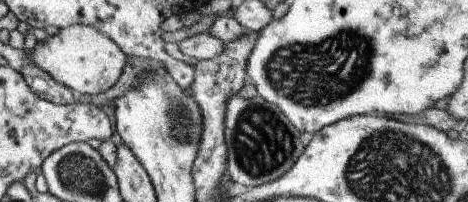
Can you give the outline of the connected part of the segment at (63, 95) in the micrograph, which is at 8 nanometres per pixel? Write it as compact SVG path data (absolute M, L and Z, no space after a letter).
M23 65L20 73L27 86L30 86L39 98L58 105L71 104L76 101L73 91L69 87L57 82L50 74L47 74L47 71L41 70L38 66Z

